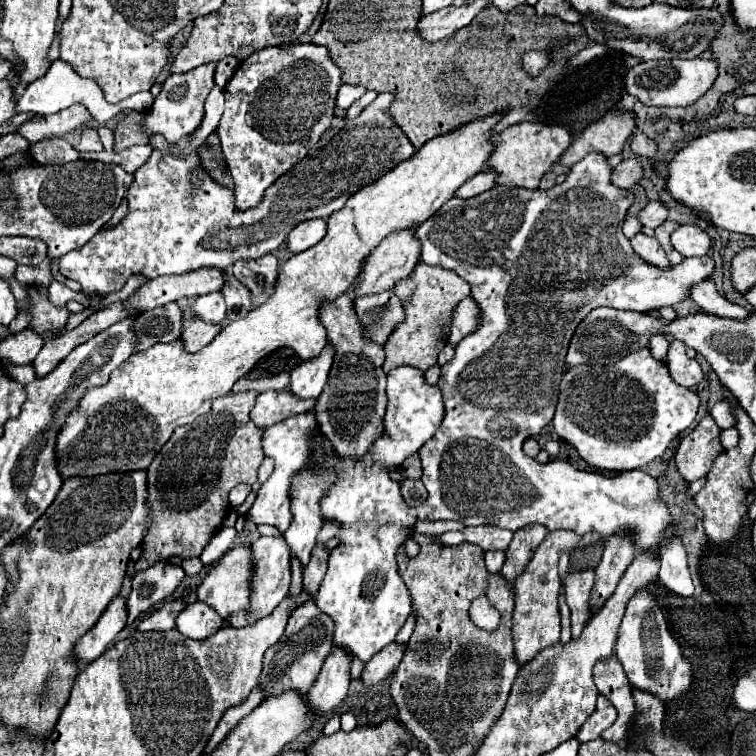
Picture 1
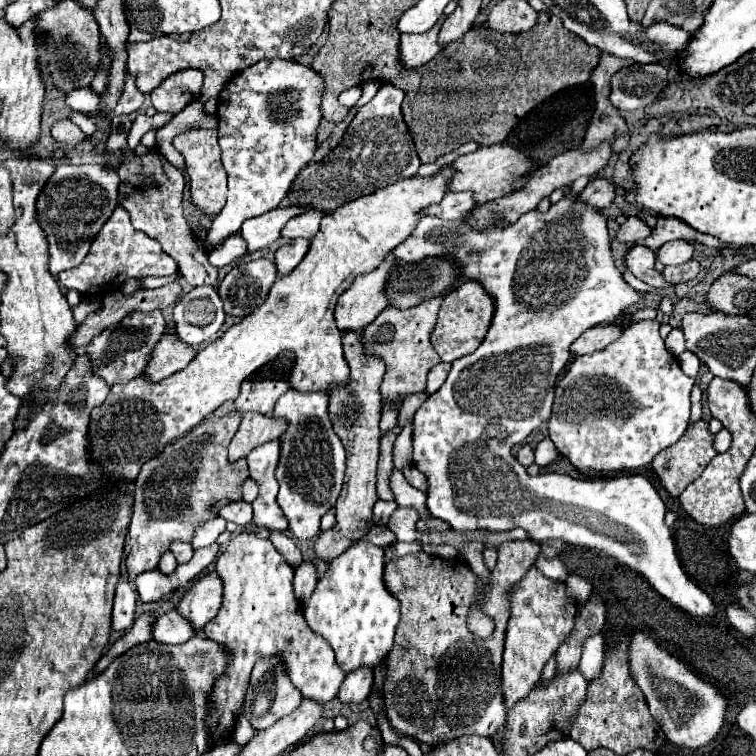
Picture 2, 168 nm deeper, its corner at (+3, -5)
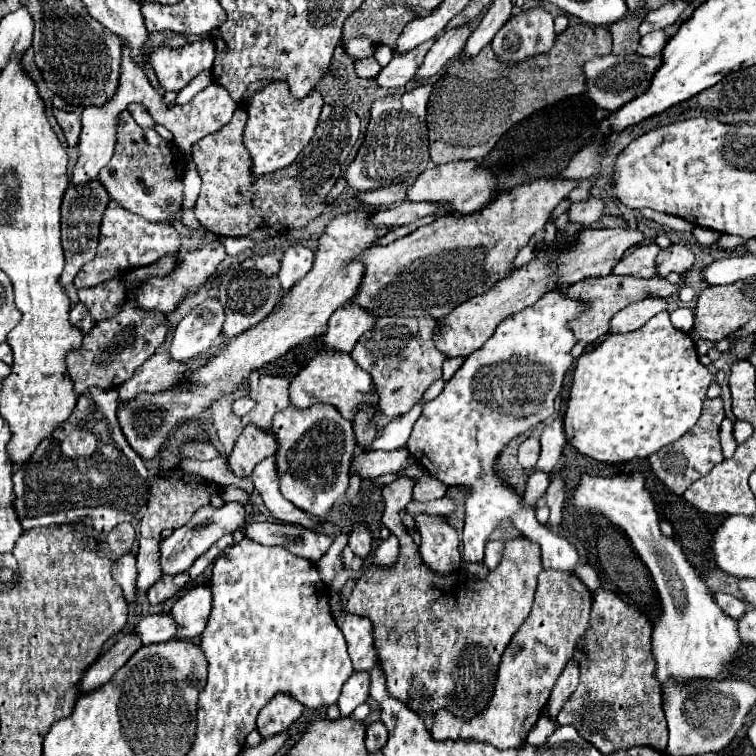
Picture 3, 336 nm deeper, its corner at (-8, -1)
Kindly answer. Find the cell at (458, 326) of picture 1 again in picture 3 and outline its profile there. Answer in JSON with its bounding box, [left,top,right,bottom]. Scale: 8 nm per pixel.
[435,229,645,357]

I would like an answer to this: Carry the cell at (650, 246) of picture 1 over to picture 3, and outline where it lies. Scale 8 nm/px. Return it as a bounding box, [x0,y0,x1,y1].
[613,243,659,279]

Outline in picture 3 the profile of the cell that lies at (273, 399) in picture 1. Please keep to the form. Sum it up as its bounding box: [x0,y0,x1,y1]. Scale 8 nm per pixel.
[229,423,277,477]

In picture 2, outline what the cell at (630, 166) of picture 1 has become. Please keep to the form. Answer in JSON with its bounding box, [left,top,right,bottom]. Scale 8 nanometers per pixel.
[578,179,616,209]

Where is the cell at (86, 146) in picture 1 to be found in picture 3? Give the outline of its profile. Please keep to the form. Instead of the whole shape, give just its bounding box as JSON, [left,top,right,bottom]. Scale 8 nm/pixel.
[53,109,81,147]

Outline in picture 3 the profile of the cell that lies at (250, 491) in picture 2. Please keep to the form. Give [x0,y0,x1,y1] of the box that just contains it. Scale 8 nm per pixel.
[181,457,255,493]

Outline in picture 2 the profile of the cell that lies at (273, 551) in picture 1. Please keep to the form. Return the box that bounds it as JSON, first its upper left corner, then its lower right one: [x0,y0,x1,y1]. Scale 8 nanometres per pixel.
[204,533,344,745]

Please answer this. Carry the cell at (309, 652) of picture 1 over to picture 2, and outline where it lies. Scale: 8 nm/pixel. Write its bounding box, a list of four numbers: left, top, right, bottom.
[244,657,302,731]

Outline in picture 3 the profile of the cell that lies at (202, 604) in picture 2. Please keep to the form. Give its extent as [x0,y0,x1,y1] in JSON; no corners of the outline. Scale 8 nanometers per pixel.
[171,585,213,639]

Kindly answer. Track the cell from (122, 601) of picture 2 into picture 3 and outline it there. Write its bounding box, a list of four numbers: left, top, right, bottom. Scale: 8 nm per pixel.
[113,553,139,603]

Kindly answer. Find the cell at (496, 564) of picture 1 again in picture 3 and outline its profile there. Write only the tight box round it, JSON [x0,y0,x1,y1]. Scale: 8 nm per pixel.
[483,541,505,569]

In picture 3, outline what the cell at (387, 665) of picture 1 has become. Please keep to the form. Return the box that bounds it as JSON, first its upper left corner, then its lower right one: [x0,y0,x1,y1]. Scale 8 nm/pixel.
[337,671,371,717]

